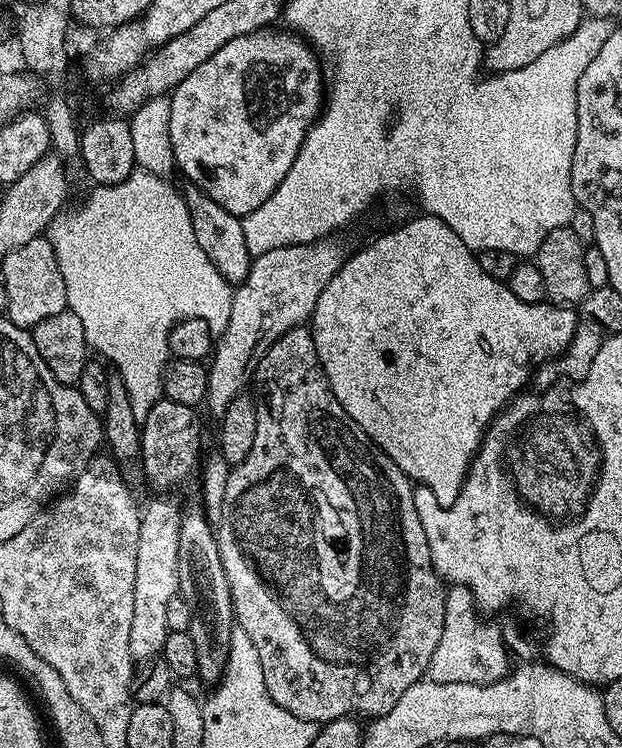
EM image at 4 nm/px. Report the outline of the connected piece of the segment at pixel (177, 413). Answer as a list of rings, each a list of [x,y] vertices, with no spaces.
[[[160,398],[148,412],[148,417],[143,417],[140,430],[140,462],[144,465],[144,479],[149,485],[156,488],[172,488],[180,484],[192,471],[197,471],[200,456],[200,420],[196,408],[182,406],[182,402],[170,402]]]

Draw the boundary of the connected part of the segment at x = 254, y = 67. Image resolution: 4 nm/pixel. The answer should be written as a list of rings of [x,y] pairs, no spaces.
[[[272,26],[257,28],[250,34],[230,38],[230,42],[226,42],[226,46],[214,50],[214,54],[210,54],[210,58],[206,58],[206,62],[202,62],[194,70],[190,70],[190,74],[186,74],[186,78],[182,78],[180,85],[172,89],[170,93],[169,136],[175,167],[184,171],[183,179],[185,181],[196,184],[214,202],[218,202],[219,206],[239,218],[258,210],[258,206],[262,206],[262,202],[266,202],[266,198],[270,198],[270,194],[274,194],[274,190],[278,190],[278,182],[282,182],[282,178],[286,178],[286,170],[290,170],[290,166],[294,166],[294,158],[298,158],[298,150],[302,146],[306,134],[316,123],[322,111],[322,97],[326,92],[325,85],[322,83],[322,64],[312,45],[291,31],[275,32],[274,29],[275,27]]]

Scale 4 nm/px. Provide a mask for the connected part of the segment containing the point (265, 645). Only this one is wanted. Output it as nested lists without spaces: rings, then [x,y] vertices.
[[[311,327],[292,328],[276,340],[256,367],[254,384],[260,387],[254,446],[246,459],[229,471],[226,498],[222,502],[218,527],[215,529],[222,570],[226,570],[232,595],[235,623],[244,631],[246,638],[250,638],[254,650],[258,650],[266,690],[270,698],[282,706],[282,710],[290,710],[290,714],[321,726],[329,720],[353,714],[367,718],[381,716],[390,710],[390,706],[394,706],[394,702],[398,702],[398,698],[402,698],[405,690],[410,690],[410,686],[425,679],[430,658],[434,658],[434,650],[442,638],[442,622],[446,618],[446,584],[434,570],[430,542],[426,542],[422,518],[418,518],[418,510],[414,510],[413,481],[350,419],[334,398],[324,368],[320,365]]]

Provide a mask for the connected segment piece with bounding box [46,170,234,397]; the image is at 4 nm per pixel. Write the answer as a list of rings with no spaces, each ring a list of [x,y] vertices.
[[[133,170],[122,182],[118,182],[117,184],[101,184],[93,187],[91,189],[93,192],[85,198],[84,205],[77,212],[61,210],[52,219],[52,223],[48,225],[48,231],[46,233],[58,260],[58,270],[62,270],[62,282],[66,282],[67,311],[78,314],[78,322],[82,322],[82,330],[86,334],[86,342],[88,343],[89,349],[93,353],[101,352],[101,354],[96,354],[99,354],[111,365],[115,375],[120,376],[122,382],[127,385],[126,394],[130,394],[133,397],[138,392],[135,384],[140,388],[153,388],[156,394],[163,393],[164,369],[170,363],[168,339],[170,338],[170,330],[179,320],[202,318],[208,323],[210,330],[214,334],[219,334],[230,322],[230,302],[232,301],[234,291],[233,285],[224,280],[222,274],[215,269],[214,263],[206,258],[206,253],[202,250],[202,247],[198,246],[198,241],[194,238],[194,229],[191,226],[190,213],[187,209],[186,202],[181,196],[181,193],[176,188],[172,189],[167,184],[168,182],[167,179],[156,176],[152,172]]]

